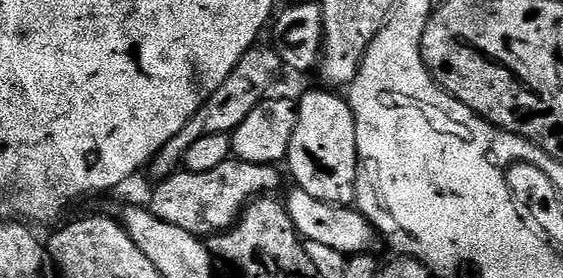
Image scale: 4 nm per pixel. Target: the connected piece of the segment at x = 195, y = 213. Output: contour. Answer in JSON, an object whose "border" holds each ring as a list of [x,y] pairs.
{"border":[[[235,158],[222,162],[222,166],[214,166],[214,170],[206,170],[206,174],[177,170],[155,185],[157,188],[152,192],[150,211],[162,218],[162,222],[178,226],[178,230],[186,230],[201,238],[211,238],[227,232],[240,219],[245,209],[260,198],[255,196],[272,192],[279,186],[280,176],[276,171],[270,164],[242,162]]]}

